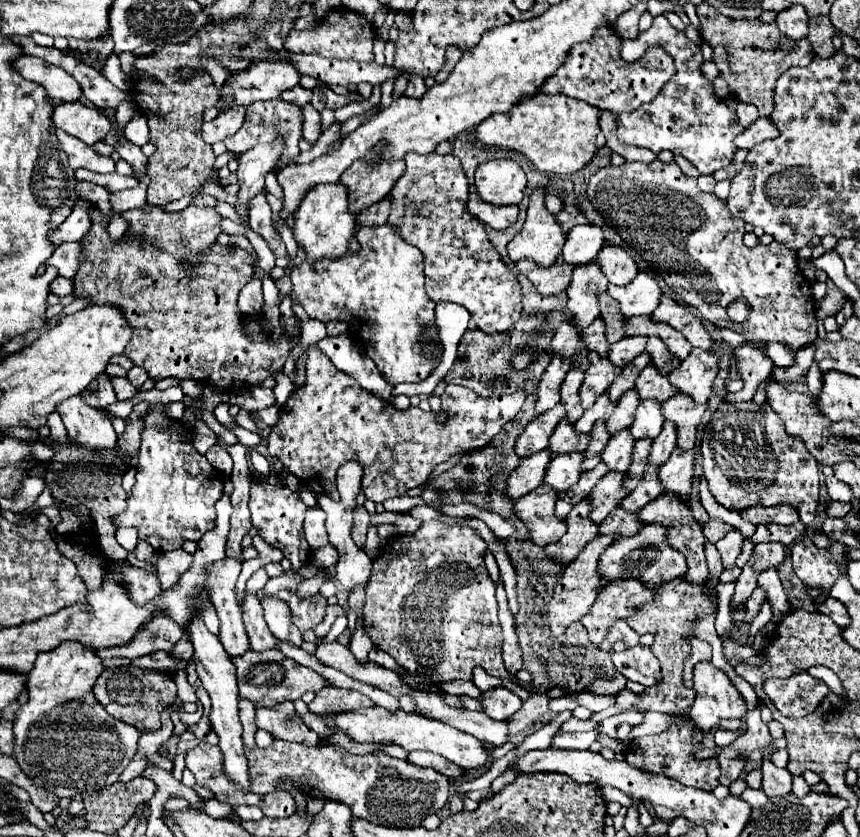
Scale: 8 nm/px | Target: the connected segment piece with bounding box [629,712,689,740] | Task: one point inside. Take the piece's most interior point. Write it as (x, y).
(655, 722)

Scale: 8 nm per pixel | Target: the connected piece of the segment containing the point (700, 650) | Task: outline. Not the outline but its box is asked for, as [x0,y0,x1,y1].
[685,638,711,688]

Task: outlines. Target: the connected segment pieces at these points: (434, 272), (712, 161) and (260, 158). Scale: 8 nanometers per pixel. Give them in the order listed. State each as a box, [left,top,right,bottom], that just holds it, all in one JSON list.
[[389,152,521,334],[617,16,743,174],[235,138,285,220]]

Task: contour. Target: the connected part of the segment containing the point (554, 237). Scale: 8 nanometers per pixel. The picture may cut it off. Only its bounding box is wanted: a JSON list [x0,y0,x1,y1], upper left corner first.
[507,188,565,268]

